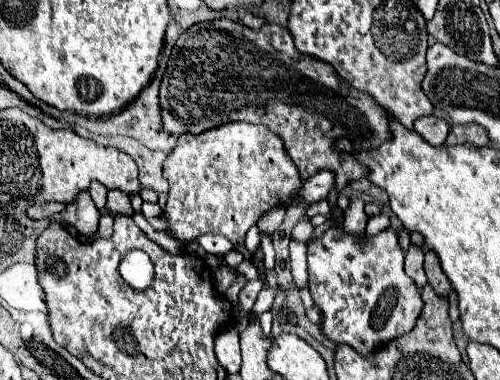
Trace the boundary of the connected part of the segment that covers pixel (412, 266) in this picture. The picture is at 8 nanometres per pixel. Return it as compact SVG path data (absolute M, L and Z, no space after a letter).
M409 246L405 256L405 272L415 282L417 288L423 288L427 284L425 272L423 272L423 252L415 246Z

